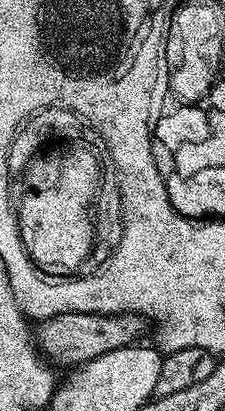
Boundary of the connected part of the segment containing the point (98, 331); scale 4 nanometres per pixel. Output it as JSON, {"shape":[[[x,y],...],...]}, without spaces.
{"shape":[[[133,312],[123,314],[55,314],[55,318],[40,321],[35,328],[35,339],[41,355],[50,362],[80,366],[99,354],[111,354],[113,350],[132,348],[145,332],[147,321],[144,316]]]}

